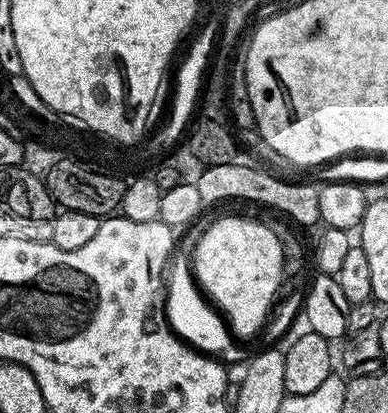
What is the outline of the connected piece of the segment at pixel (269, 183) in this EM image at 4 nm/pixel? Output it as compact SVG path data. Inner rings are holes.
M255 164L250 167L234 167L233 165L205 167L202 175L194 181L198 187L198 195L202 195L202 203L205 207L212 207L219 201L253 201L256 205L269 205L270 208L285 213L290 220L297 221L300 225L312 225L320 221L318 207L320 190L315 184L313 186L291 185L288 181L279 181L276 178L279 176L259 168Z

